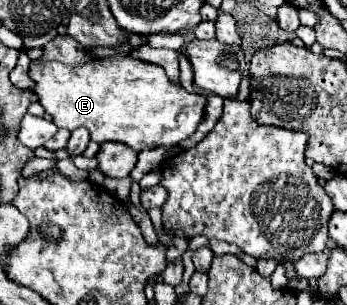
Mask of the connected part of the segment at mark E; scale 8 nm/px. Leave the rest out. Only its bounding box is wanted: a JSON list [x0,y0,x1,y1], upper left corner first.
[28,55,206,151]

